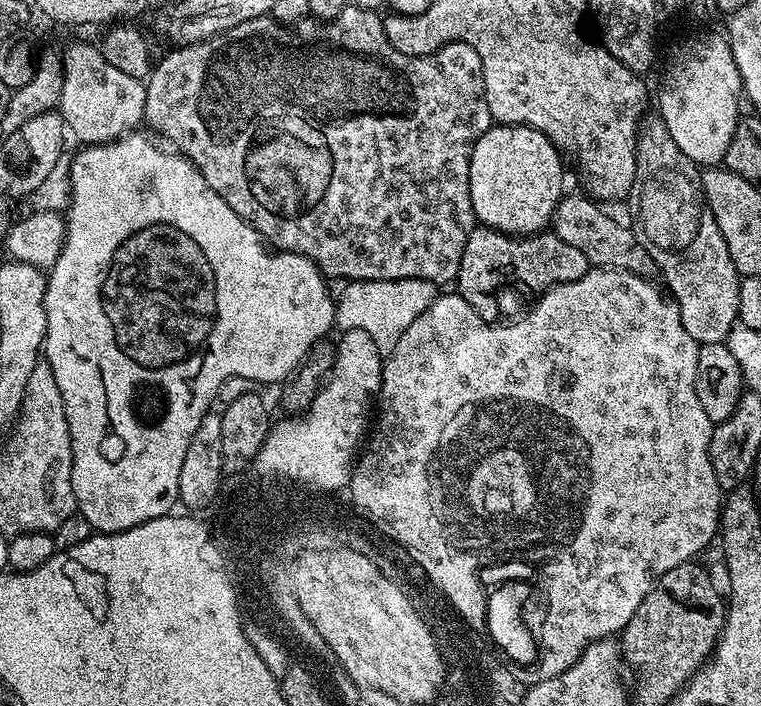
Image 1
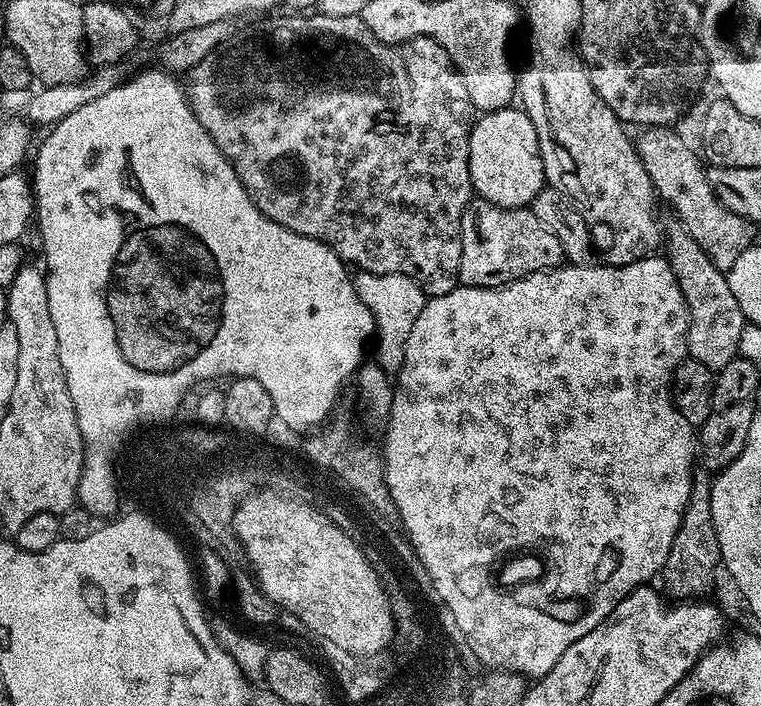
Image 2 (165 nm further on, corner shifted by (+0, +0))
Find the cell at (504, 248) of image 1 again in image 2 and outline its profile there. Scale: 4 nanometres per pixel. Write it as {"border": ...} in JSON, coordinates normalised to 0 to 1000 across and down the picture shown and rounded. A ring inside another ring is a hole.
{"border":[[[623,280],[607,303],[604,336],[607,371],[603,401],[611,408],[657,408],[703,385],[721,385],[724,380],[737,378],[742,373],[739,343],[733,343],[733,337],[728,337],[728,331],[723,331],[723,326],[717,326],[707,309],[702,309],[698,293],[650,295],[644,286]]]}

